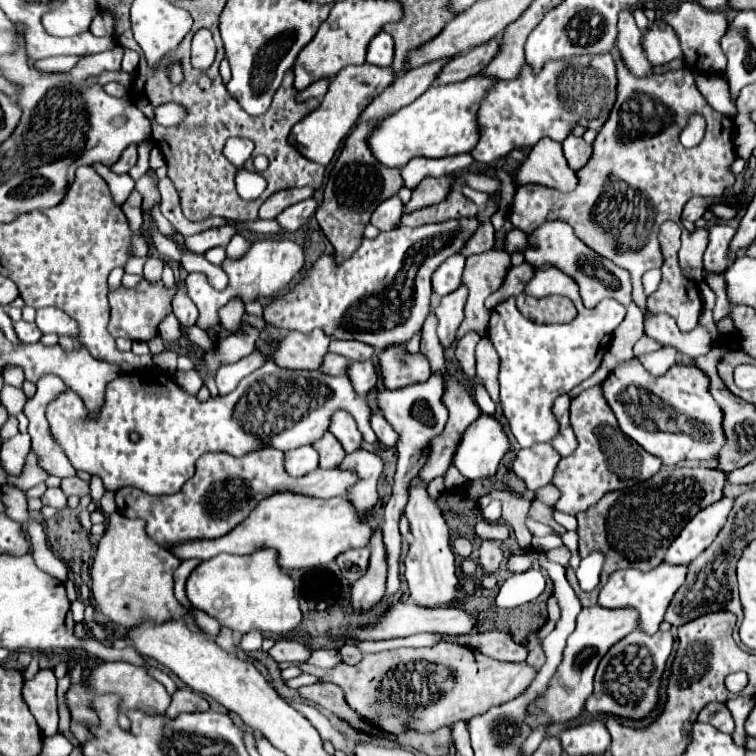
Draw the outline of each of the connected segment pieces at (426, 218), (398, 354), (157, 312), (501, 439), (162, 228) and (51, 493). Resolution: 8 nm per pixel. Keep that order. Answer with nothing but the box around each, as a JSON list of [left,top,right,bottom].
[[401,190,479,226],[379,346,431,390],[109,280,175,342],[453,414,511,480],[153,206,176,237],[41,488,67,508]]

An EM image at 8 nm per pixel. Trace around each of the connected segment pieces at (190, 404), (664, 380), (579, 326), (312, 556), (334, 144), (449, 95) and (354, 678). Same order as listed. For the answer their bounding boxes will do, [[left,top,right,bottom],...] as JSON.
[[45,358,377,496],[601,358,727,466],[487,268,625,448],[171,492,381,570],[291,64,393,166],[369,72,497,168],[301,644,537,734]]

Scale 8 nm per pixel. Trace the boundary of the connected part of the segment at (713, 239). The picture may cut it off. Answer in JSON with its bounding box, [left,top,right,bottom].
[705,224,737,274]

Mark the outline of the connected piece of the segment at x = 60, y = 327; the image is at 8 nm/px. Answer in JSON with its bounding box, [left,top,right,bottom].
[35,307,77,342]

